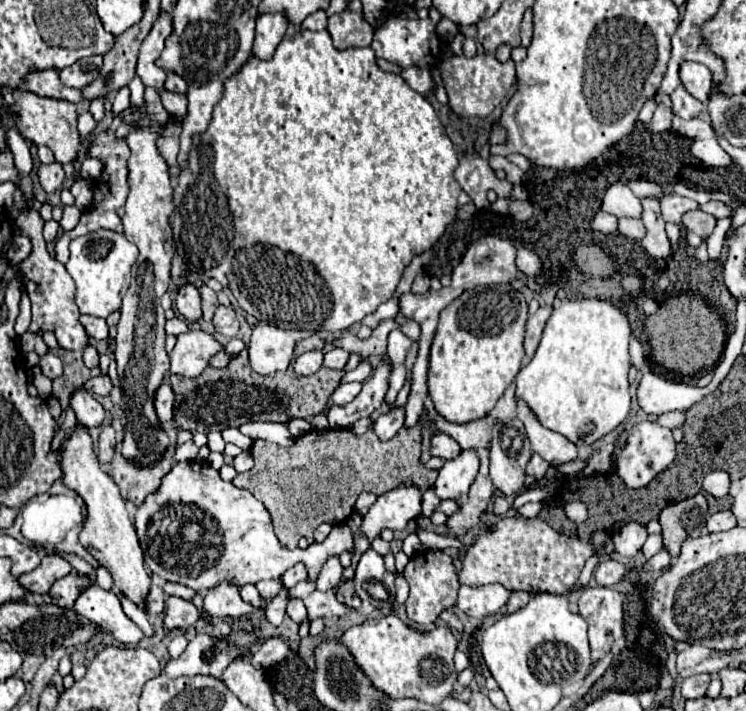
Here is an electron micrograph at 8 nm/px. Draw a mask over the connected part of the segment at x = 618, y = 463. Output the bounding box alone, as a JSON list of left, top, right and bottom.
[614,421,676,489]

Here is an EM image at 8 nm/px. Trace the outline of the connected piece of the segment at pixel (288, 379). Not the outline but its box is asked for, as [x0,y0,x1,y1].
[170,353,344,433]

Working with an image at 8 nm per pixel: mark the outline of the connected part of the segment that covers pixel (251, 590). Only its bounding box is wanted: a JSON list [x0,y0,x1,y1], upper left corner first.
[240,585,266,609]

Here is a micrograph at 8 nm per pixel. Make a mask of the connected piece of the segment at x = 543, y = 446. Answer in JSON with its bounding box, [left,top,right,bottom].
[514,397,578,467]

